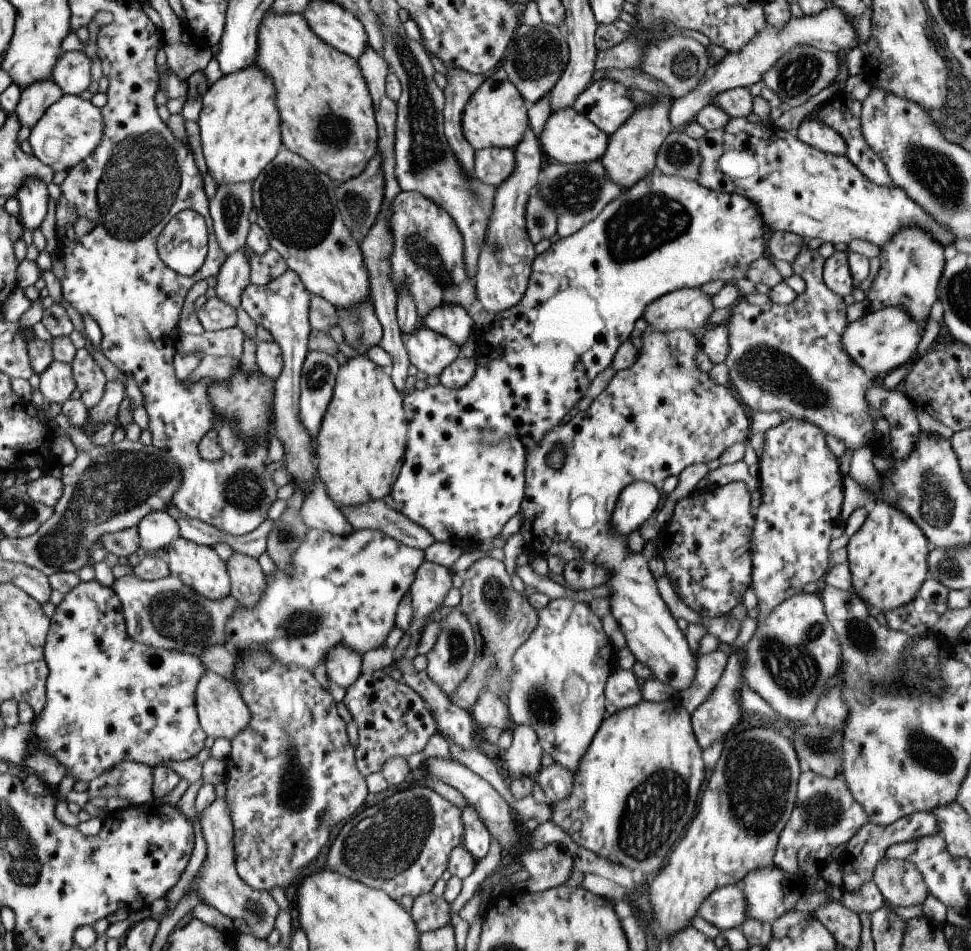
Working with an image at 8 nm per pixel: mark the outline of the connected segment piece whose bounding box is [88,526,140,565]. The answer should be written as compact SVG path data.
M131 527L116 533L105 533L89 547L88 564L95 564L103 560L106 554L114 554L115 557L126 556L135 552L140 546L137 527Z

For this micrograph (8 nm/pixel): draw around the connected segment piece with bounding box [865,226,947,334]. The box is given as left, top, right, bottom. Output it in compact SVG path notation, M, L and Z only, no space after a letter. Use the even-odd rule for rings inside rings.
M906 226L903 227L900 231L897 231L893 237L890 238L890 241L887 241L884 245L879 247L879 267L877 270L877 274L875 274L869 291L865 293L865 298L869 301L869 310L876 311L885 307L899 307L903 312L906 312L909 315L909 318L921 329L921 334L923 334L923 328L925 326L925 322L927 320L927 316L929 316L929 309L931 308L931 304L935 302L936 299L936 288L938 285L938 280L941 278L941 273L944 267L944 259L947 256L946 248L941 246L939 242L937 242L933 236L931 236L927 231L920 229L919 227Z

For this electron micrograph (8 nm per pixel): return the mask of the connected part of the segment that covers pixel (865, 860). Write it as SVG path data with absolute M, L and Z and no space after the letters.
M931 811L927 813L918 812L901 817L884 827L877 826L869 821L863 823L846 842L842 853L839 853L838 857L835 858L841 873L843 889L852 891L858 889L864 882L872 880L873 869L877 862L884 857L888 846L918 839L919 837L928 837L929 835L938 835L938 824Z

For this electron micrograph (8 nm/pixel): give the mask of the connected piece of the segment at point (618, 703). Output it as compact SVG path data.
M613 668L606 678L604 700L613 704L617 711L633 706L642 699L640 687L640 681L632 669Z

